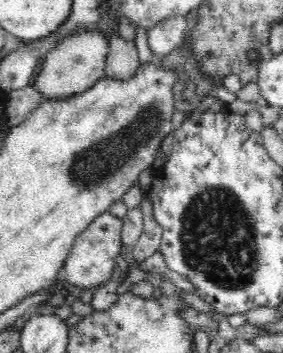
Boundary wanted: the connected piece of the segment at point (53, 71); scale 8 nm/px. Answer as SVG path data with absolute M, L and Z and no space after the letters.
M92 30L90 34L71 38L68 42L62 43L62 47L50 49L42 57L31 88L43 101L51 101L51 103L72 101L72 99L80 97L82 93L90 91L103 78L108 50L108 41L95 30Z

